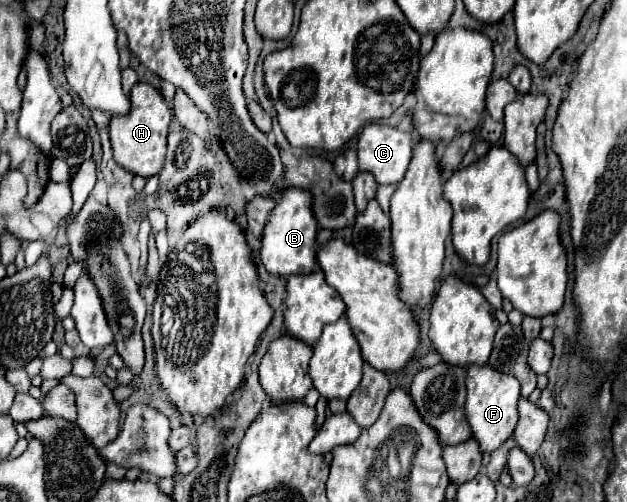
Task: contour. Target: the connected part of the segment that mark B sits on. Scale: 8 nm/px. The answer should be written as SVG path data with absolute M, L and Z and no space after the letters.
M286 189L280 195L262 233L260 259L266 271L276 277L288 277L294 273L310 273L316 265L316 231L318 231L318 223L312 215L308 191Z

